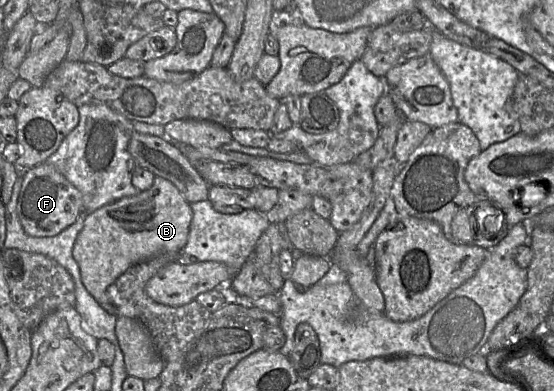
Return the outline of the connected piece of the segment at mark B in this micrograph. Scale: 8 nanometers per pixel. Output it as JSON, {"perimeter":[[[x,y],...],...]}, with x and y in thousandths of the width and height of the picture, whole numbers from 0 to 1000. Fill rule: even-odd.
{"perimeter":[[[285,450],[267,486],[157,547],[130,642],[155,742],[193,801],[211,808],[211,788],[195,760],[193,737],[235,683],[285,647],[330,647],[347,560],[343,522],[318,476]]]}

